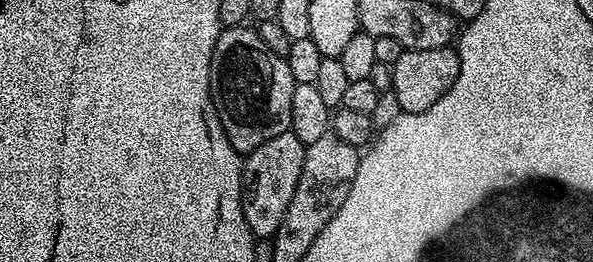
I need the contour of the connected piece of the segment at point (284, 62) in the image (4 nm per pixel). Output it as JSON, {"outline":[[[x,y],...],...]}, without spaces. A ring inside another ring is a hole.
{"outline":[[[247,25],[221,29],[210,60],[210,96],[230,144],[241,156],[291,131],[290,100],[296,87],[287,57],[275,55],[256,28],[248,29]]]}

